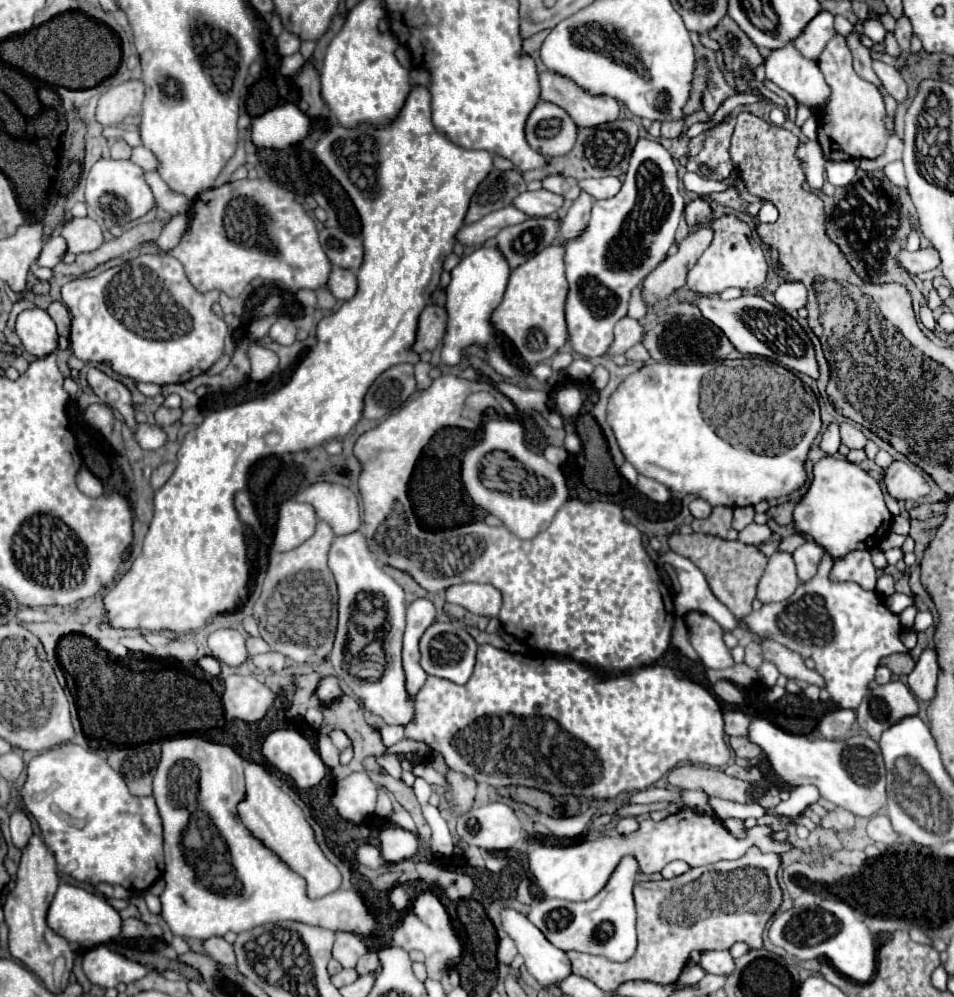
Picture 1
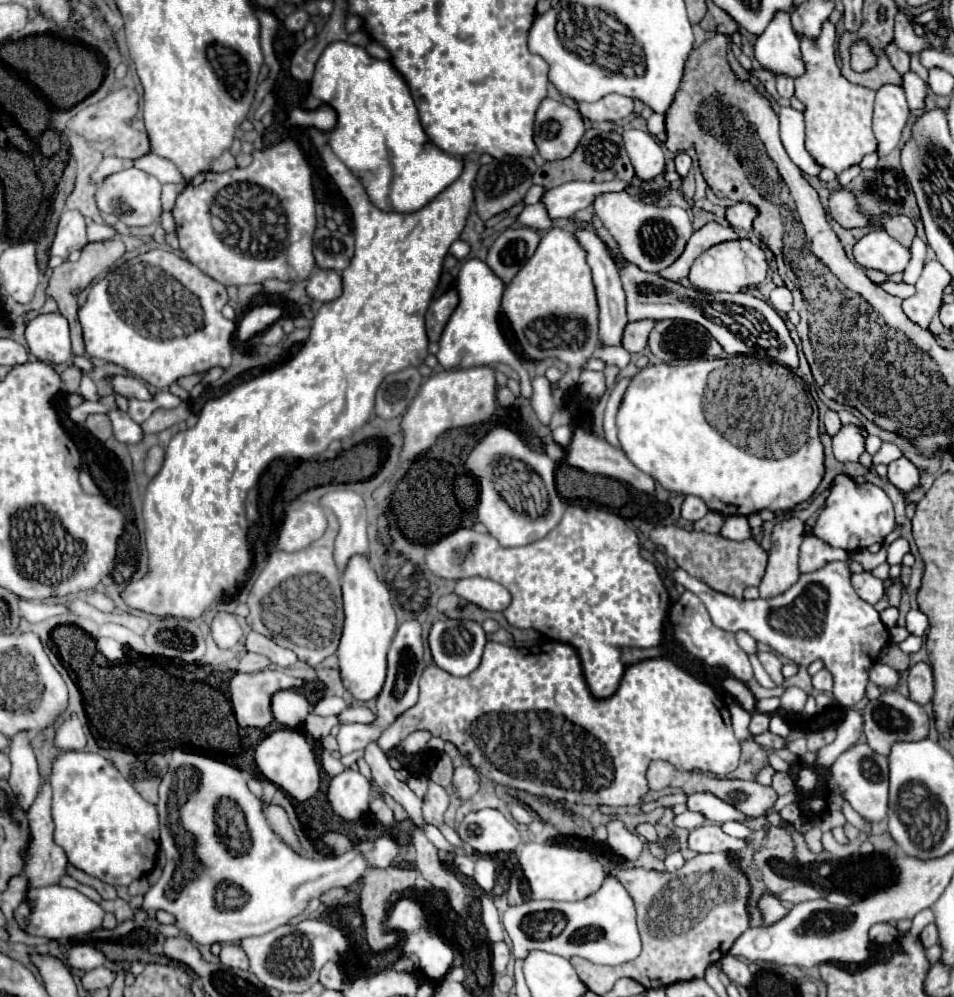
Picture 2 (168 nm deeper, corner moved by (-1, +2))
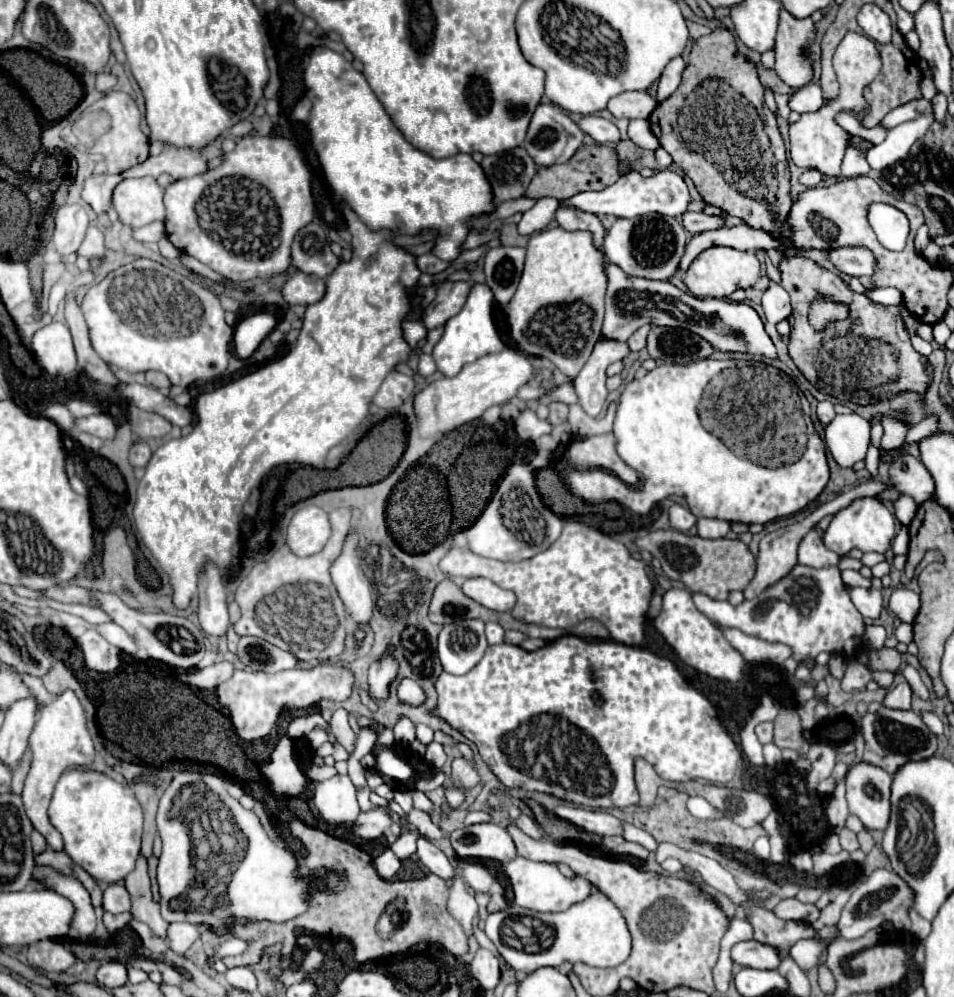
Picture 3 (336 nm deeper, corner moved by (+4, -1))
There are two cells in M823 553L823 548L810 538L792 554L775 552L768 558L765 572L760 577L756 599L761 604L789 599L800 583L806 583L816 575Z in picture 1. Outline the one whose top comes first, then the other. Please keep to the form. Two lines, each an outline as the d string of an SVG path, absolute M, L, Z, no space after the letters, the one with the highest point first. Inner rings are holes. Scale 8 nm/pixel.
M810 538L806 539L806 541L792 553L797 577L801 583L806 583L816 575L823 553L823 548Z
M777 551L768 558L765 572L757 586L756 599L761 604L786 601L800 583L792 554Z

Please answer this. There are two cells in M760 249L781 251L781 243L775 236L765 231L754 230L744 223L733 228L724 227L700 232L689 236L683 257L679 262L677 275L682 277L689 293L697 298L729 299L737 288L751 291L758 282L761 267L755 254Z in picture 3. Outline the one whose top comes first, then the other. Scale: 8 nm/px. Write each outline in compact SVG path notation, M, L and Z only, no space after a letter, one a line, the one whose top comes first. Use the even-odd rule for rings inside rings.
M748 224L728 228L718 228L689 236L683 257L678 266L677 275L681 276L703 250L714 246L736 248L741 251L757 251L770 249L781 251L779 240L765 231L754 230Z
M714 246L703 250L693 262L691 262L689 269L681 275L685 286L687 286L689 293L697 298L722 298L729 299L729 296L737 290L737 288L743 288L747 291L753 290L753 287L757 280L760 278L761 267L760 261L755 255L756 251L741 251L736 248Z

